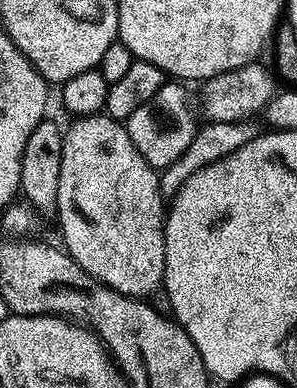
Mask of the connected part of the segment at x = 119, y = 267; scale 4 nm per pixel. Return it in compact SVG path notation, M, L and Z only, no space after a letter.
M107 113L99 115L82 115L71 120L72 124L64 131L64 148L62 149L62 173L58 173L58 197L54 208L55 214L60 214L60 235L64 238L63 250L67 251L70 258L90 277L98 282L104 283L110 289L118 293L128 295L131 299L143 300L145 297L152 297L162 287L164 281L164 266L166 265L166 245L164 244L164 221L166 218L166 199L160 196L160 179L157 168L151 167L138 153L134 141L130 141L130 133L127 126L119 119L111 119Z

